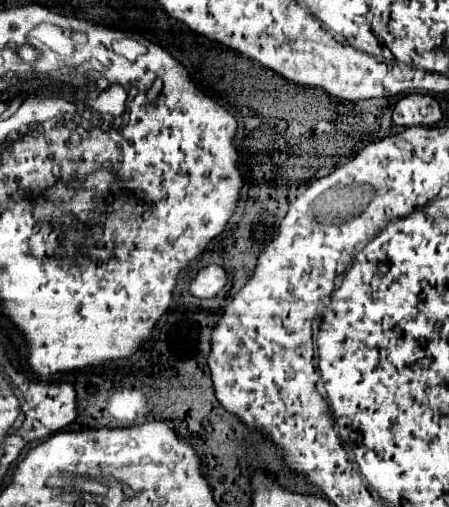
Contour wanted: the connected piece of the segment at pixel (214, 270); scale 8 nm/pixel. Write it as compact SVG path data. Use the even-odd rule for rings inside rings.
M206 266L198 272L190 284L190 292L198 298L214 298L228 282L228 274L222 266Z

